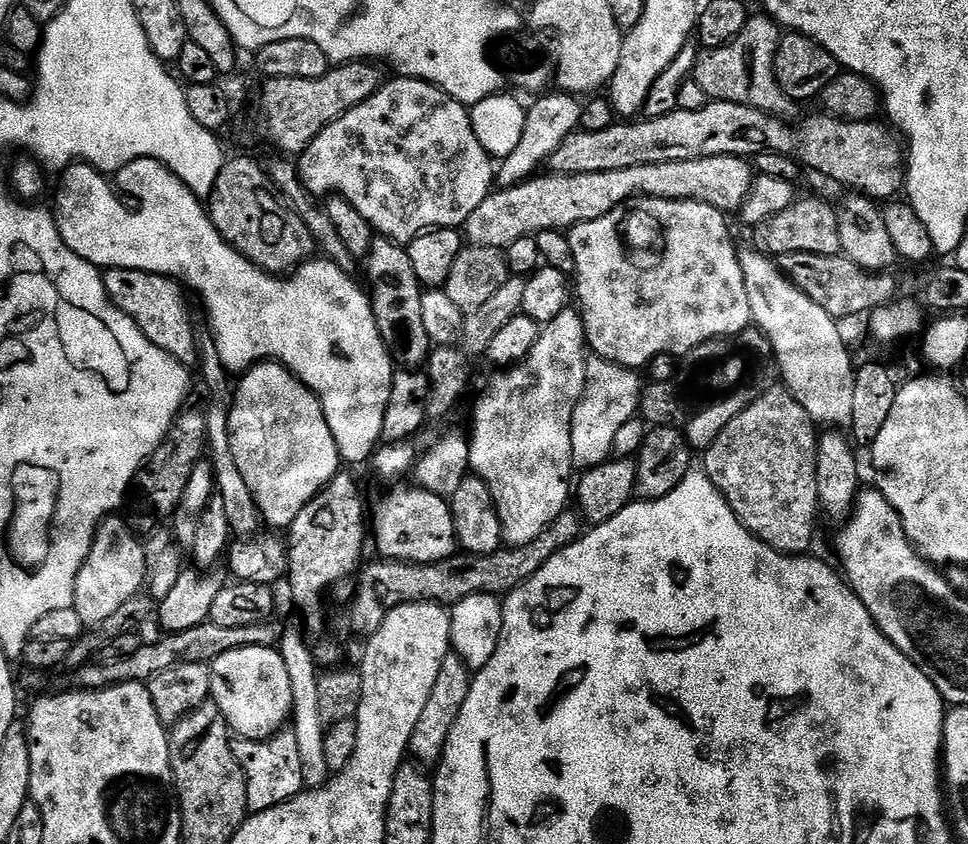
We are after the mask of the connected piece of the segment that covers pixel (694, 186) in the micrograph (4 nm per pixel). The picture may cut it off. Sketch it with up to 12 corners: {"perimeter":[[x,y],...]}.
{"perimeter":[[711,156],[497,187],[462,226],[469,245],[594,222],[641,196],[732,214],[754,171]]}

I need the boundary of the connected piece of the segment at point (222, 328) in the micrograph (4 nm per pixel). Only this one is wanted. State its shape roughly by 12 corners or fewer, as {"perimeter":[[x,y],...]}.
{"perimeter":[[161,160],[59,173],[62,242],[200,295],[229,373],[283,364],[371,461],[394,361],[327,258],[248,261]]}

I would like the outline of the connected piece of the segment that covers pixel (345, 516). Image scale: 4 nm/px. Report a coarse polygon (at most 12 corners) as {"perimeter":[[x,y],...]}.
{"perimeter":[[347,470],[287,529],[292,603],[320,624],[327,588],[355,577],[366,508]]}

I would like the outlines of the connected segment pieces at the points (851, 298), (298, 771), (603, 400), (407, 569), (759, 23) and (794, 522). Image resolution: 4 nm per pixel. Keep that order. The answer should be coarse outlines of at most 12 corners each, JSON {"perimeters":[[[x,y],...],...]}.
{"perimeters":[[[786,254],[784,277],[826,314],[871,314],[901,295],[891,271],[843,254]],[[298,738],[233,739],[249,813],[299,792]],[[589,359],[572,462],[596,468],[637,415],[633,369]],[[565,510],[521,548],[358,572],[348,624],[367,638],[425,600],[503,598],[582,535]],[[749,15],[738,38],[701,51],[709,101],[792,118],[776,51],[782,29]],[[760,396],[703,472],[774,550],[804,554],[821,511],[817,425]]]}

